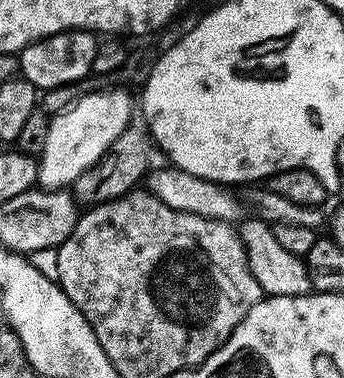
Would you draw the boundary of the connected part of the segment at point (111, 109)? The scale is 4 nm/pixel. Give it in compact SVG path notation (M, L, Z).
M114 88L118 89L96 89L93 93L84 93L69 109L64 109L57 117L51 118L46 136L46 147L42 147L38 156L40 166L38 181L43 188L64 189L71 186L84 171L104 157L115 140L122 135L122 131L133 124L134 97L127 93L127 88Z

